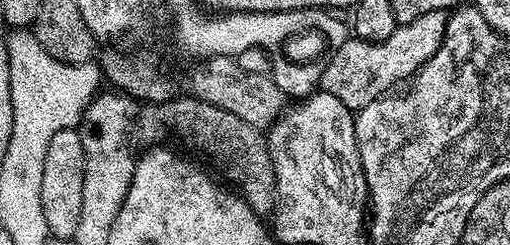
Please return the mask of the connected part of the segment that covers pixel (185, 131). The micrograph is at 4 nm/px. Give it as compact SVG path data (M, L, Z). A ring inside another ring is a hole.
M191 94L183 95L177 100L164 98L159 102L148 102L139 109L134 128L137 133L140 131L145 145L155 145L163 141L160 139L167 132L176 132L178 139L185 140L190 147L197 148L200 152L205 152L209 165L220 163L225 176L223 179L240 193L240 197L255 212L271 213L276 202L276 175L267 135L261 129L250 126L250 122L242 122L242 118L230 114L230 110L222 110L205 100L197 100Z

